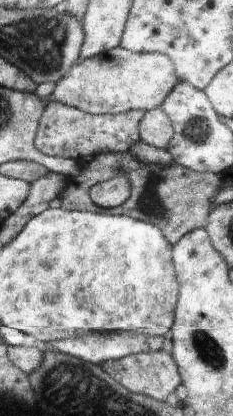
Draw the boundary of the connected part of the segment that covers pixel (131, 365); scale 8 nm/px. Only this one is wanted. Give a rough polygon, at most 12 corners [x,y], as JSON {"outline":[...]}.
{"outline":[[172,353],[129,355],[101,369],[165,400],[181,385]]}

